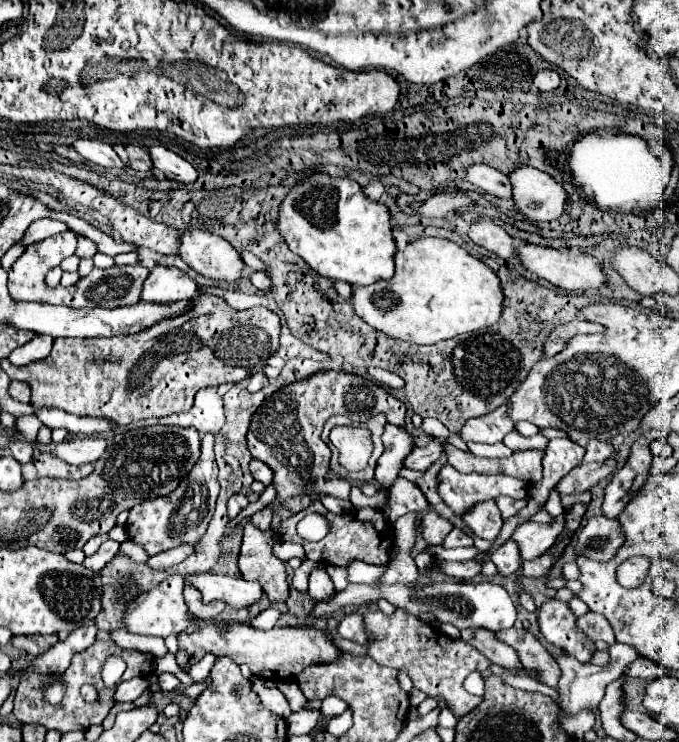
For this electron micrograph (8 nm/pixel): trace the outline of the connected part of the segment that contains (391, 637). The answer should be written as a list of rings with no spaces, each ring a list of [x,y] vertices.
[[[396,608],[394,614],[384,614],[380,610],[364,614],[364,626],[368,634],[368,656],[374,658],[378,664],[402,670],[410,676],[414,688],[426,692],[432,698],[438,698],[452,708],[456,718],[474,710],[482,698],[468,694],[463,682],[474,670],[483,672],[491,662],[472,646],[468,646],[462,638],[452,640],[442,634],[440,628],[428,626],[420,622],[414,614]]]

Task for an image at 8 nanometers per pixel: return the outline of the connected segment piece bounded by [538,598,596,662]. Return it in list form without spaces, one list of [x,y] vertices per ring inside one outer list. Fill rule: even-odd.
[[[554,598],[544,602],[538,610],[538,628],[548,642],[558,646],[566,654],[574,656],[580,662],[590,662],[596,650],[594,642],[576,628],[576,616],[566,602]]]

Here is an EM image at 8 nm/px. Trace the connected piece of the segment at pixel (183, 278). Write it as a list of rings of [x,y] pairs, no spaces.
[[[156,266],[144,282],[142,300],[146,302],[176,302],[176,300],[192,300],[196,296],[196,282],[178,268]]]

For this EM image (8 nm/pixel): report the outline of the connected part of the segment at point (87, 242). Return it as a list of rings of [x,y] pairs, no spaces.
[[[80,236],[80,244],[78,244],[78,250],[76,250],[76,256],[78,258],[92,258],[96,252],[98,252],[96,244],[90,238]]]

